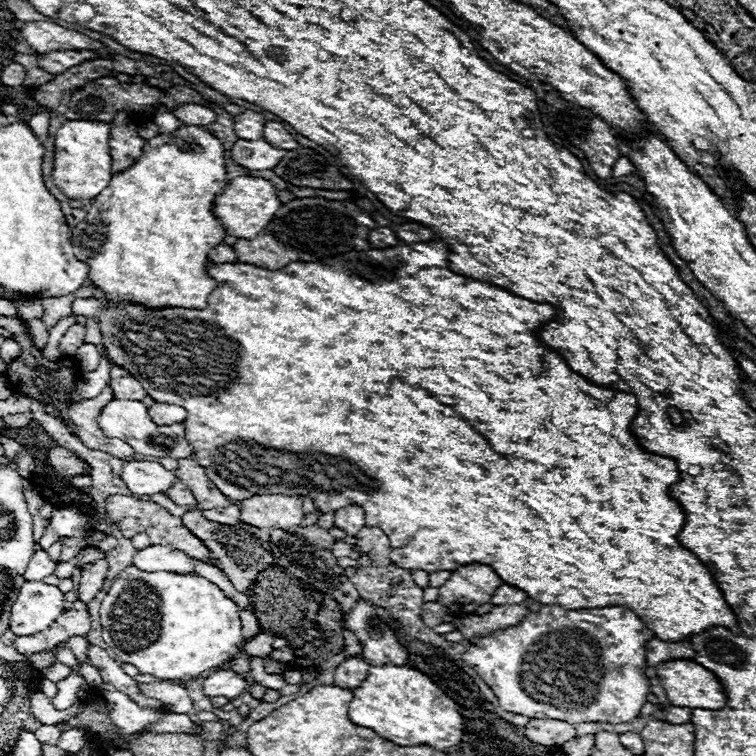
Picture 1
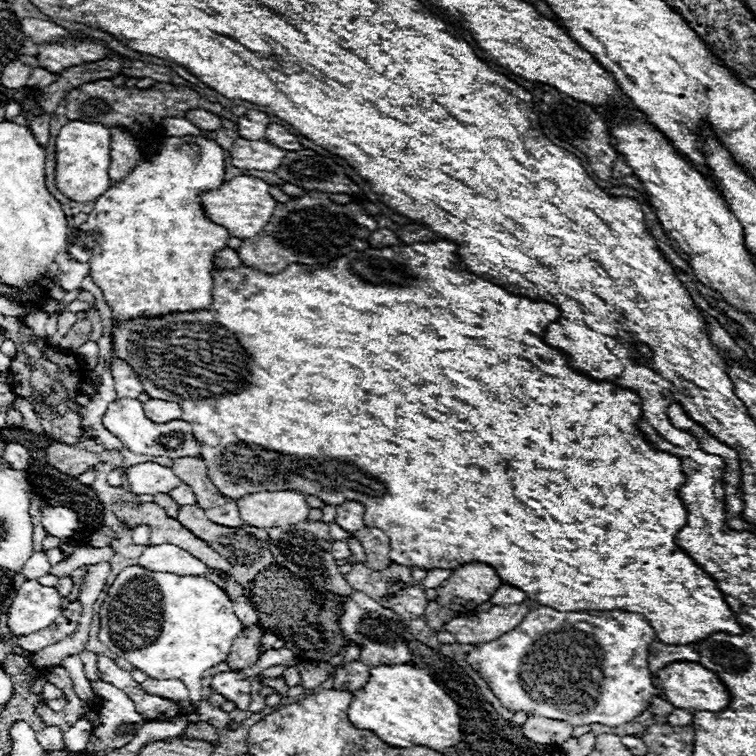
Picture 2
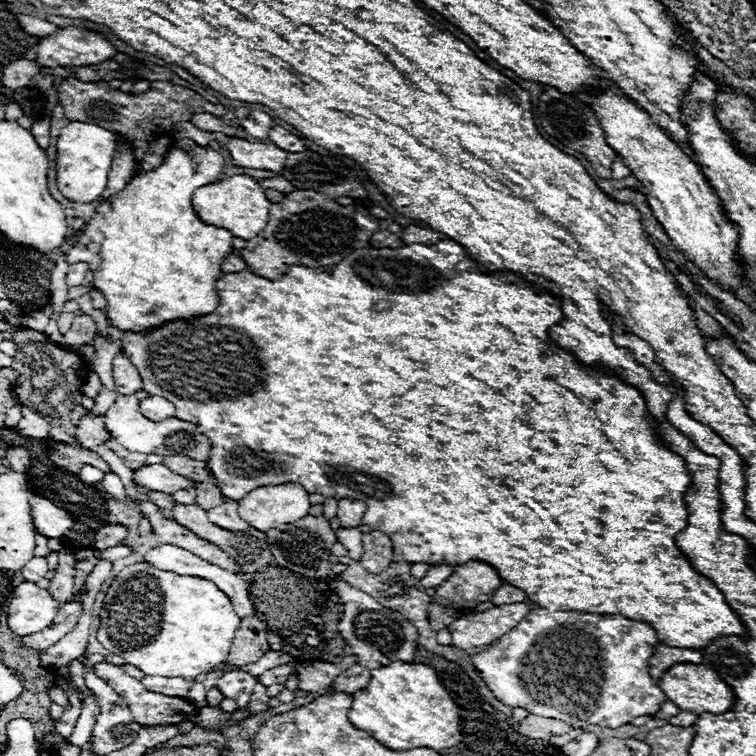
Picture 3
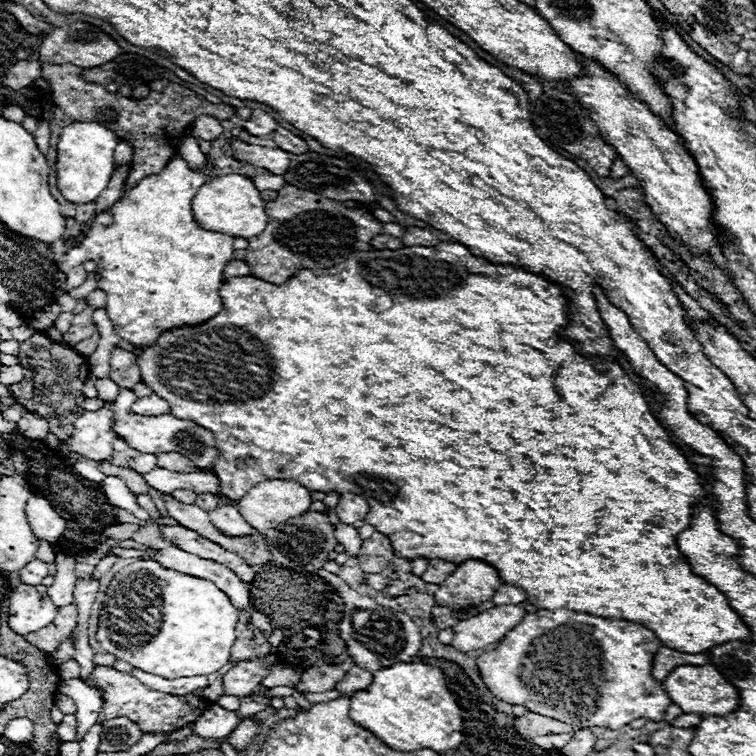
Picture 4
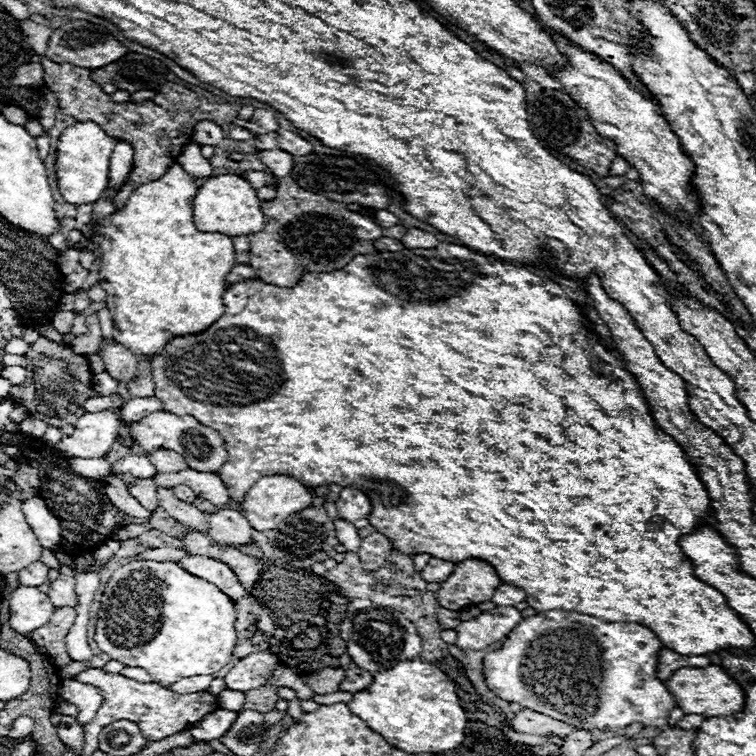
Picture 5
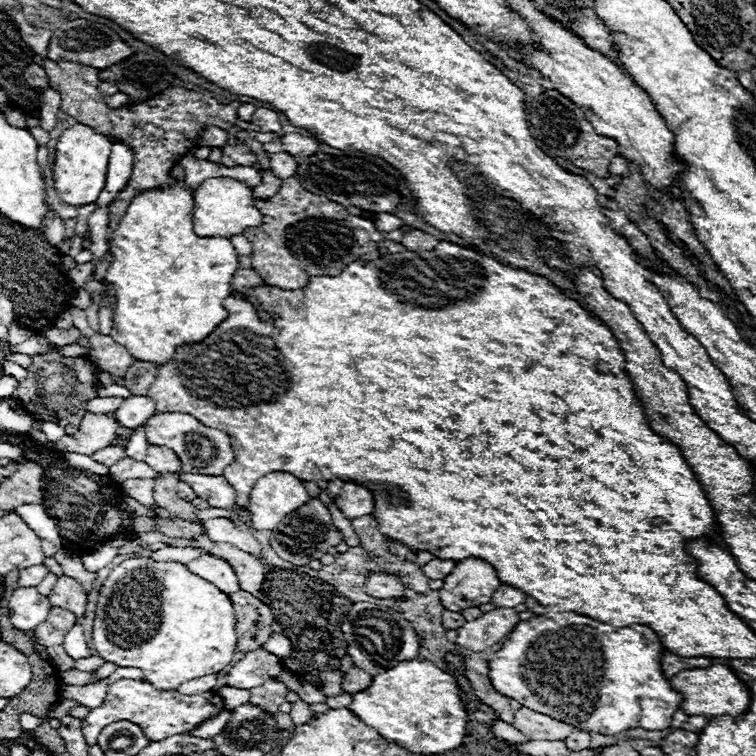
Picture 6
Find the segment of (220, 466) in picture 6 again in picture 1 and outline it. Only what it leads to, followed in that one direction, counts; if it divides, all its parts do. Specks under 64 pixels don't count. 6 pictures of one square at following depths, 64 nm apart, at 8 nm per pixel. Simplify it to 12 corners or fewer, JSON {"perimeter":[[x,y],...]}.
{"perimeter":[[114,398],[98,416],[106,436],[138,454],[194,454],[184,424],[158,426],[138,400]]}

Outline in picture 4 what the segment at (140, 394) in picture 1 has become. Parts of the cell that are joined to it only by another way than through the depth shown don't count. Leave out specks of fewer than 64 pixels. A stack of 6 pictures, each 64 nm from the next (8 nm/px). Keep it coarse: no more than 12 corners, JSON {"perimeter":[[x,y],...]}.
{"perimeter":[[120,346],[110,356],[110,378],[120,388],[140,380],[136,356]]}

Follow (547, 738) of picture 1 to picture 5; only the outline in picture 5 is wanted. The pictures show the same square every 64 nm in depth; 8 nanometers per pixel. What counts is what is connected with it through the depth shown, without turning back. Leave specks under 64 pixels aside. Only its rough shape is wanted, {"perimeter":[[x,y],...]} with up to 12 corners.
{"perimeter":[[520,710],[510,726],[534,736],[568,736],[576,728],[534,710]]}

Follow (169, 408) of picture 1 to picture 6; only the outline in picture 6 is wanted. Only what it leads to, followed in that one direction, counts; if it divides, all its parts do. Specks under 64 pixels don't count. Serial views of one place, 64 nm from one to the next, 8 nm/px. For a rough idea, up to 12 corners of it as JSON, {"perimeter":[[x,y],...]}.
{"perimeter":[[130,396],[114,412],[120,426],[136,430],[154,414],[154,400]]}

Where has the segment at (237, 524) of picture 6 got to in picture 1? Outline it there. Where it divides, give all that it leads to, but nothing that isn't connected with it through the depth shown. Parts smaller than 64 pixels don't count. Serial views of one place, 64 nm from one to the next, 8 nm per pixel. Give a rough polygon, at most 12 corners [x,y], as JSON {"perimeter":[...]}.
{"perimeter":[[236,504],[226,508],[202,510],[206,520],[218,524],[240,524],[240,510]]}

